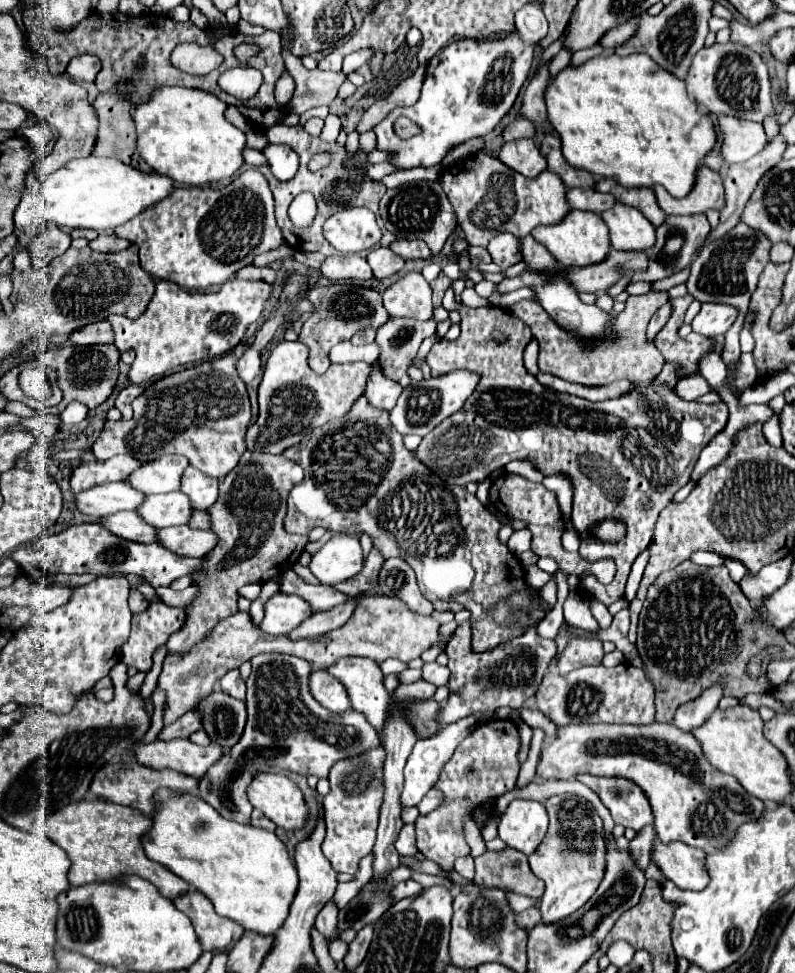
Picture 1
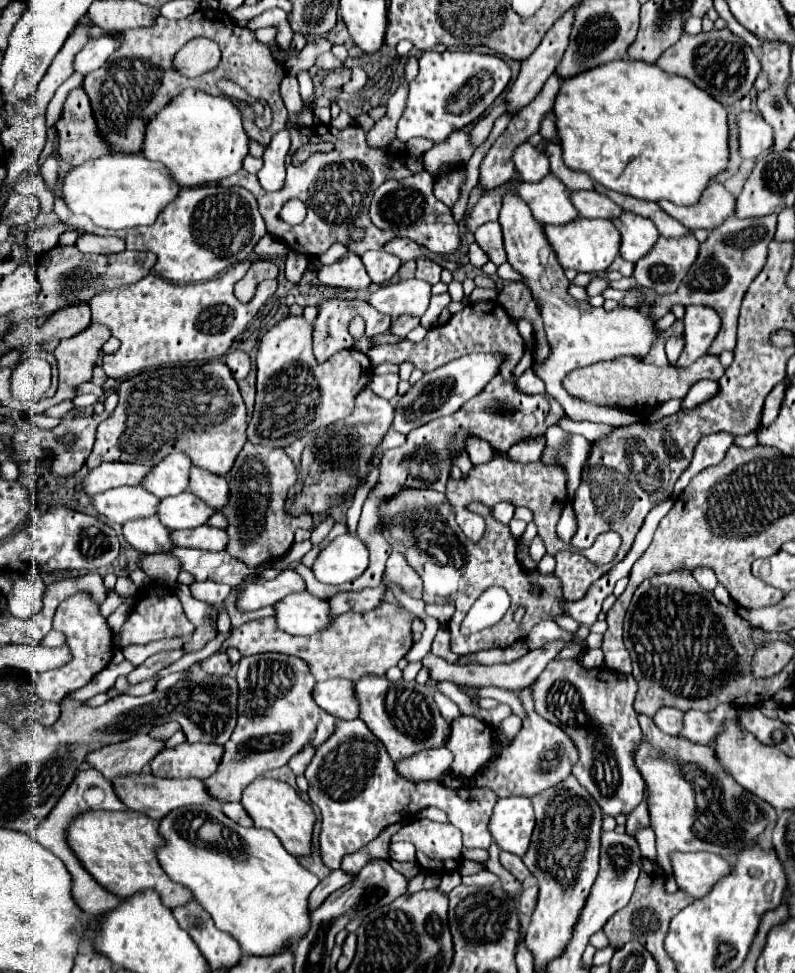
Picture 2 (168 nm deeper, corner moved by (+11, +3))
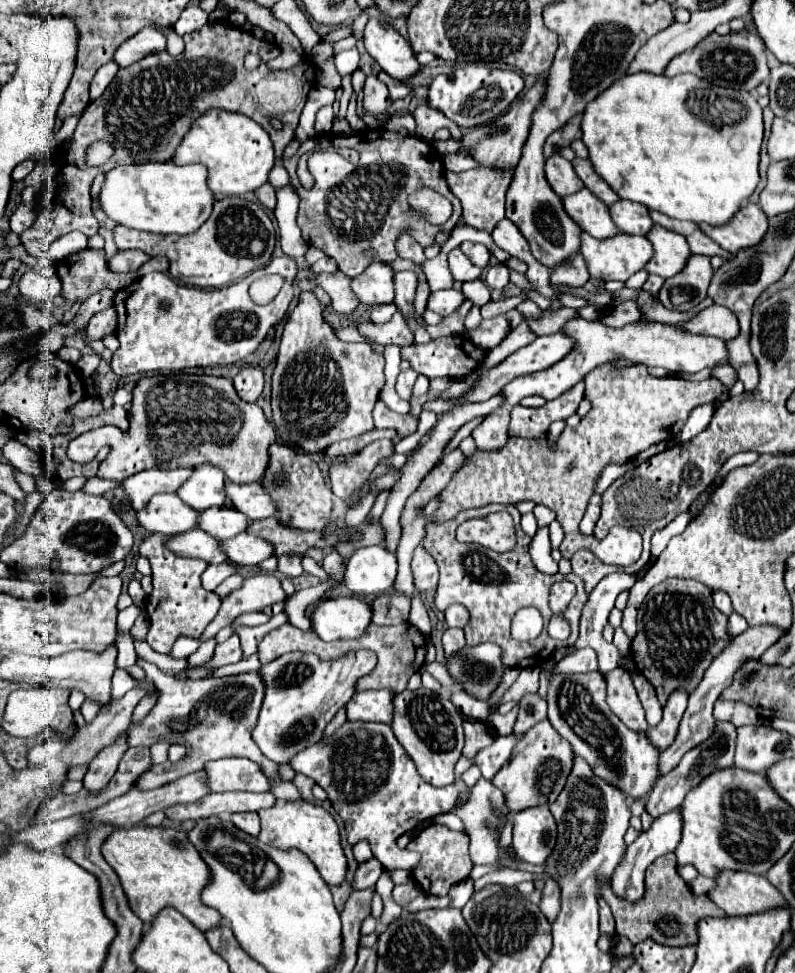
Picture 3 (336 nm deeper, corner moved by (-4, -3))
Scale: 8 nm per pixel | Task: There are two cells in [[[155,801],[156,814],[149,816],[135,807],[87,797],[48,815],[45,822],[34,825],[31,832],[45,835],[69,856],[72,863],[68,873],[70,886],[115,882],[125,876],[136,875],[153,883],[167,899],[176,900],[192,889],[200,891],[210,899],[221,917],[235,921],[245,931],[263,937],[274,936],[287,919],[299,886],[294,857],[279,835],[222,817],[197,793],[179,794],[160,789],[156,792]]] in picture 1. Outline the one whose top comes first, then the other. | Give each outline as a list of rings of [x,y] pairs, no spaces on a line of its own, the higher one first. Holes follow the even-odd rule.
[[[160,789],[156,792],[156,814],[150,832],[143,836],[143,849],[148,859],[167,867],[210,899],[218,915],[235,921],[245,931],[263,937],[274,936],[285,923],[298,892],[299,876],[294,857],[276,832],[250,824],[237,823],[222,817],[214,807],[202,800],[199,794],[171,793]]]
[[[87,797],[48,815],[45,822],[34,825],[31,832],[45,835],[69,856],[72,863],[68,873],[70,886],[115,882],[125,876],[136,875],[153,883],[167,899],[176,900],[191,892],[192,888],[170,869],[145,855],[143,836],[150,832],[152,825],[153,816],[146,815],[135,807]]]

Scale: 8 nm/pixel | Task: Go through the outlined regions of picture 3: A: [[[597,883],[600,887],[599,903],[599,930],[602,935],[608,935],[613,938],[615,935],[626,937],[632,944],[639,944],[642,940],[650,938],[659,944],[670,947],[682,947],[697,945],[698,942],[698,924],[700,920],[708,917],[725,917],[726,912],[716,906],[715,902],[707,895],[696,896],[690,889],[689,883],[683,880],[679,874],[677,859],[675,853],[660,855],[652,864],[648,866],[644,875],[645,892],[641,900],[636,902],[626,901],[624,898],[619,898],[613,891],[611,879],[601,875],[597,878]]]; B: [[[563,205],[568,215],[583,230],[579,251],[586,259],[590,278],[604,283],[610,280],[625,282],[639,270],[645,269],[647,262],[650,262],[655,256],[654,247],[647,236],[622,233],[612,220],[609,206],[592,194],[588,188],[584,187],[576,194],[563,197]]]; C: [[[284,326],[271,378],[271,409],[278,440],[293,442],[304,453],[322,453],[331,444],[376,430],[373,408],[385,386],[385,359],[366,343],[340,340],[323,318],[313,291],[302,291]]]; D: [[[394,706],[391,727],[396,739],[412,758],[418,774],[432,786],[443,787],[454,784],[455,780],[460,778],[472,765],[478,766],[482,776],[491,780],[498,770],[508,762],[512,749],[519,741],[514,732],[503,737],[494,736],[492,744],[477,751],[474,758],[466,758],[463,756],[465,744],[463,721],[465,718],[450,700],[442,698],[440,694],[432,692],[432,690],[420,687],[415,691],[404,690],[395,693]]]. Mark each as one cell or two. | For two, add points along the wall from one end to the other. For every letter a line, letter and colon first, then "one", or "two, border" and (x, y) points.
A: two, border (600, 895), (611, 911), (615, 934)
B: two, border (582, 231), (599, 238), (610, 237), (620, 231)
C: one
D: two, border (462, 755), (457, 759), (454, 767), (454, 774), (457, 777)

